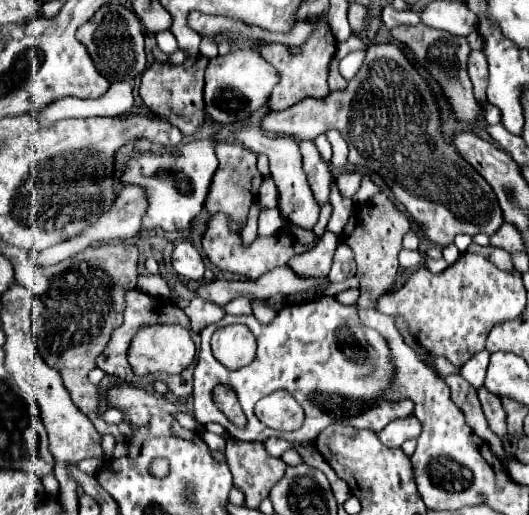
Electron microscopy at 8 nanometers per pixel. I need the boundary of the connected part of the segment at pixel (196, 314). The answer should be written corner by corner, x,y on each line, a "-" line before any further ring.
194,297
188,307
184,309
184,313
190,317
194,333
200,333
206,325
216,323
216,321
220,321
224,317
224,309
222,307
218,307
214,303
205,302
200,297

